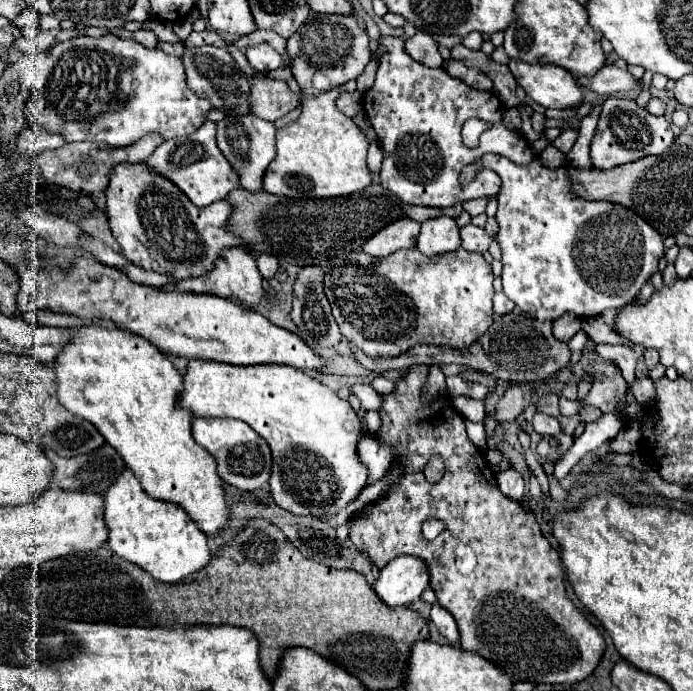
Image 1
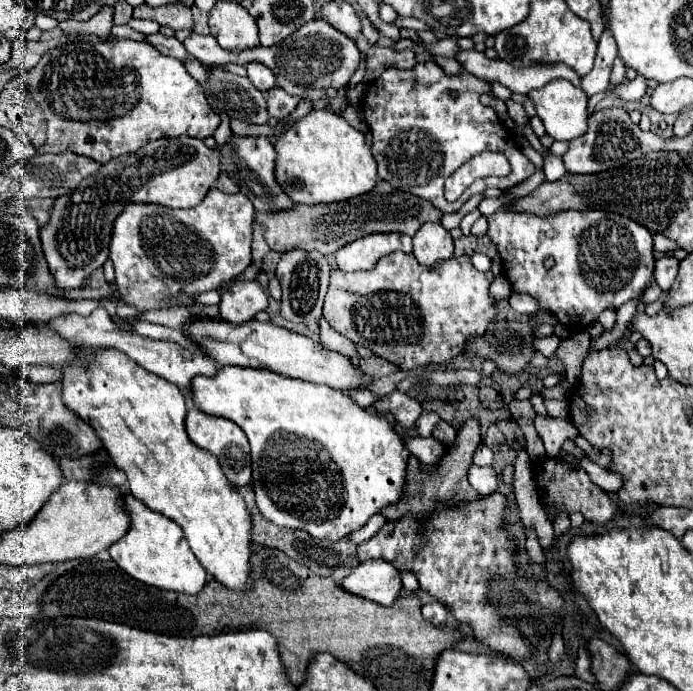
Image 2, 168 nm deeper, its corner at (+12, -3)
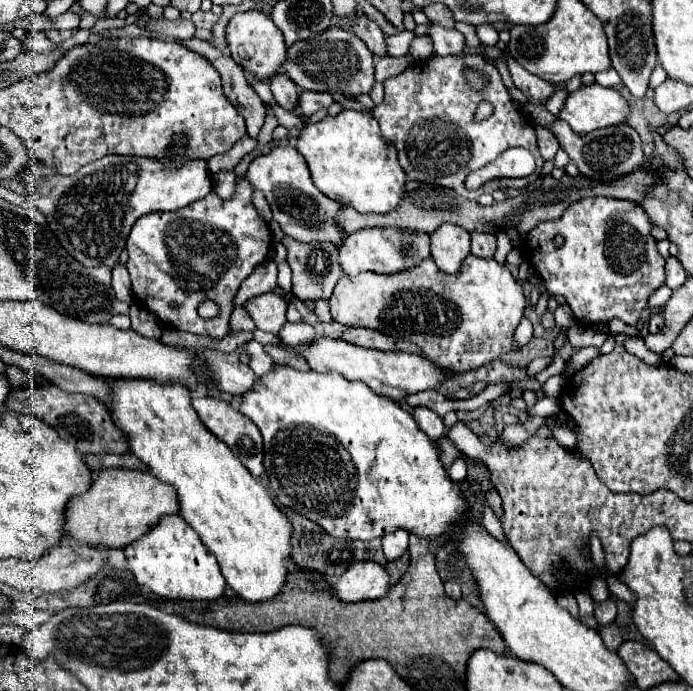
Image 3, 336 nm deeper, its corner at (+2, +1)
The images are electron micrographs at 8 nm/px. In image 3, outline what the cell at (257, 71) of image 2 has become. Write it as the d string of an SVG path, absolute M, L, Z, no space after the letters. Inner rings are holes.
M276 73L272 75L270 79L270 89L272 89L272 95L276 99L276 103L280 107L284 107L286 111L292 111L296 107L296 97L298 97L298 85L286 77L284 73Z

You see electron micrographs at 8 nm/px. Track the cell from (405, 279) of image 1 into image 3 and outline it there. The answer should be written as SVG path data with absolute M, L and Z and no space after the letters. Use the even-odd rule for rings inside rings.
M468 255L460 271L454 275L440 271L430 257L424 259L420 265L414 265L412 269L406 269L396 275L378 275L372 271L366 271L354 277L344 275L338 281L328 303L330 303L330 313L334 321L348 327L376 329L376 331L382 331L384 335L392 335L394 339L416 343L422 349L422 357L426 357L438 369L444 369L446 373L450 373L450 377L454 377L458 373L474 371L482 367L484 363L498 359L502 353L516 349L512 345L512 335L516 325L522 319L526 299L524 299L522 287L516 283L516 279L510 275L510 271L504 265L496 263L494 259L478 259ZM412 297L422 299L424 303L418 307L412 307L408 305Z

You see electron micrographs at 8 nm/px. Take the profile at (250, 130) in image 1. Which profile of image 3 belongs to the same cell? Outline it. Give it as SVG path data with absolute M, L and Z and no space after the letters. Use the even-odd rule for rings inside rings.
M290 145L284 147L274 147L268 155L256 157L250 167L246 179L264 193L266 201L272 207L272 219L280 223L282 231L300 241L300 243L310 243L310 241L332 241L340 243L344 237L340 237L340 229L334 225L334 215L340 205L324 197L314 185L312 179L308 177L308 167L304 165L304 157Z

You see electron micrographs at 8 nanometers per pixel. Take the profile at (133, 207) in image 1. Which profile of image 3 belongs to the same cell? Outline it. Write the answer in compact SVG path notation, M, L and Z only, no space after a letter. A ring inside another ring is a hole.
M238 179L234 195L220 199L216 191L172 213L148 213L132 227L126 251L132 291L140 305L152 311L162 323L180 331L198 335L224 337L232 313L232 297L240 283L270 255L270 227L258 217L252 203L254 187L246 179ZM204 301L214 301L220 313L212 319L202 319L198 307Z

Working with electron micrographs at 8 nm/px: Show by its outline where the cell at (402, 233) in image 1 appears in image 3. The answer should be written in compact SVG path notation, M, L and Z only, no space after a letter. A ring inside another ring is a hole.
M362 229L360 233L350 233L340 247L340 265L346 275L358 275L362 271L374 273L398 273L430 257L430 237L428 233L410 229Z

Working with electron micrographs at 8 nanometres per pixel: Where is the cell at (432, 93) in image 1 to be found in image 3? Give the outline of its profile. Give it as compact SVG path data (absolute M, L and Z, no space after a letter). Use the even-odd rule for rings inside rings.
M434 55L430 61L412 63L400 75L384 81L384 101L372 109L372 115L380 123L382 135L396 147L400 167L408 179L454 189L470 201L476 201L482 193L492 193L502 187L522 189L534 183L544 163L536 149L534 125L512 107L508 89L504 87L496 65L482 55ZM464 67L480 67L490 77L488 89L482 93L470 91L462 77ZM482 101L488 101L494 107L494 113L484 121L474 121L476 109ZM510 147L524 147L536 157L536 171L532 175L524 179L492 179L474 193L464 189L464 177L470 171L484 167Z

